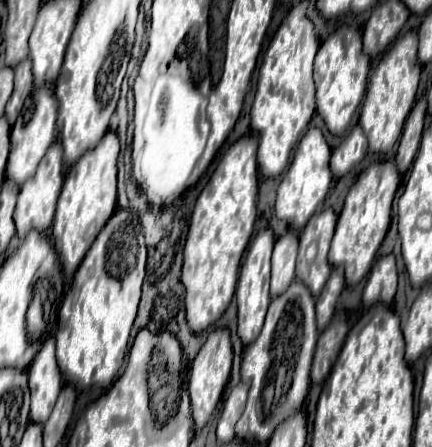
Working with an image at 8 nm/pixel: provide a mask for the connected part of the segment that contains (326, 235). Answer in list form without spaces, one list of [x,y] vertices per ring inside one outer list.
[[[325,208],[307,222],[299,234],[299,256],[297,256],[297,280],[301,280],[313,296],[319,296],[325,280],[329,278],[331,264],[327,262],[329,242],[337,224],[333,208]]]

